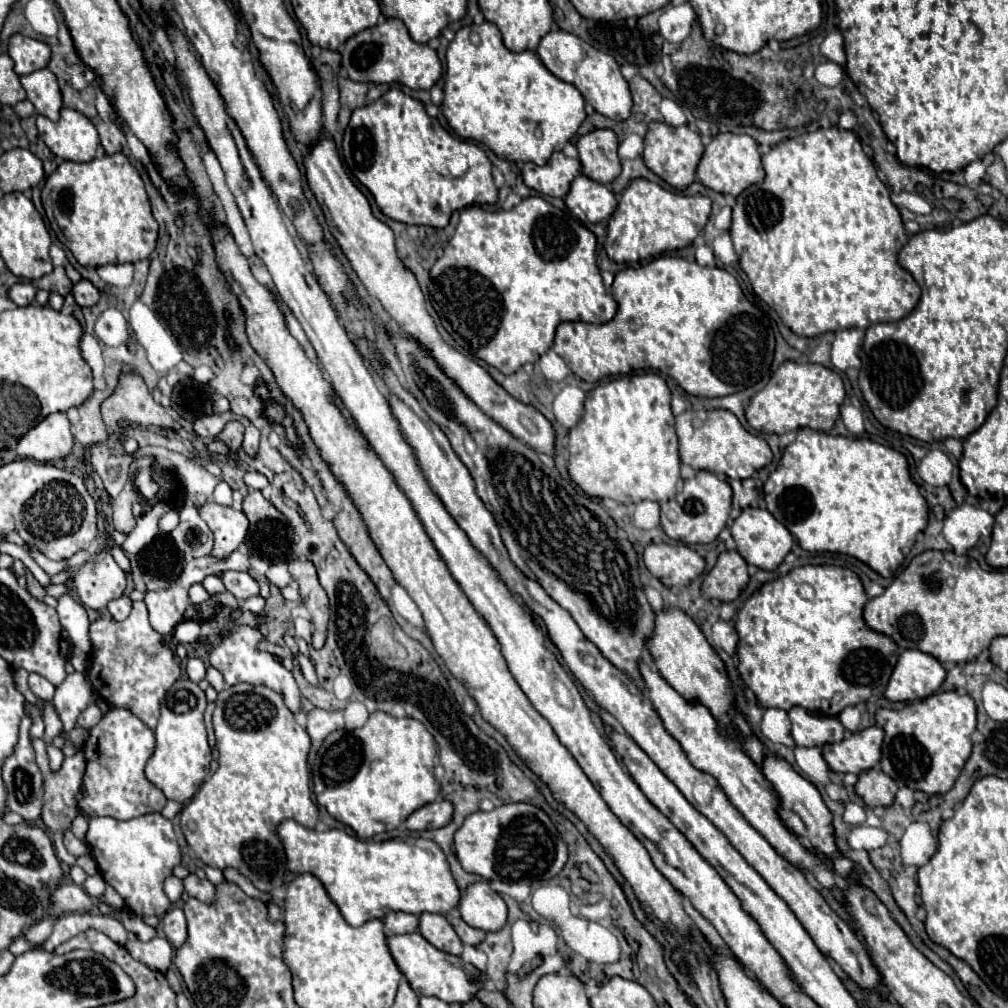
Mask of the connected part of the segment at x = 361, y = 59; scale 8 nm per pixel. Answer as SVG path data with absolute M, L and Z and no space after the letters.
M383 20L373 28L351 36L341 52L341 66L347 70L353 82L375 82L375 84L403 84L411 90L429 90L443 72L437 52L427 44L417 44L411 40L405 24L401 20Z

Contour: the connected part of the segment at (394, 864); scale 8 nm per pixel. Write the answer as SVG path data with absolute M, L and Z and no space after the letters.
M283 820L277 826L277 836L285 848L287 870L291 874L313 874L319 878L351 926L361 926L375 918L381 920L389 910L419 916L423 912L445 914L457 906L459 888L455 886L445 854L433 840L407 836L367 842L343 830L317 832L295 820Z

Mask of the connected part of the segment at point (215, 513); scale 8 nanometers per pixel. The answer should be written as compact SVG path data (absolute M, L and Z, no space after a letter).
M209 500L203 506L199 506L199 514L215 534L215 546L211 550L213 556L225 558L245 540L249 522L243 512Z

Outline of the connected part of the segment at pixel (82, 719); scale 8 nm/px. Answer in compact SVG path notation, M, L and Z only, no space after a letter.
M97 698L97 702L93 702L89 708L85 708L83 712L81 712L81 716L79 716L79 720L77 720L77 726L83 726L83 728L93 728L101 718L103 718L103 712L101 712L101 708L99 708L99 702L101 702L101 698Z

